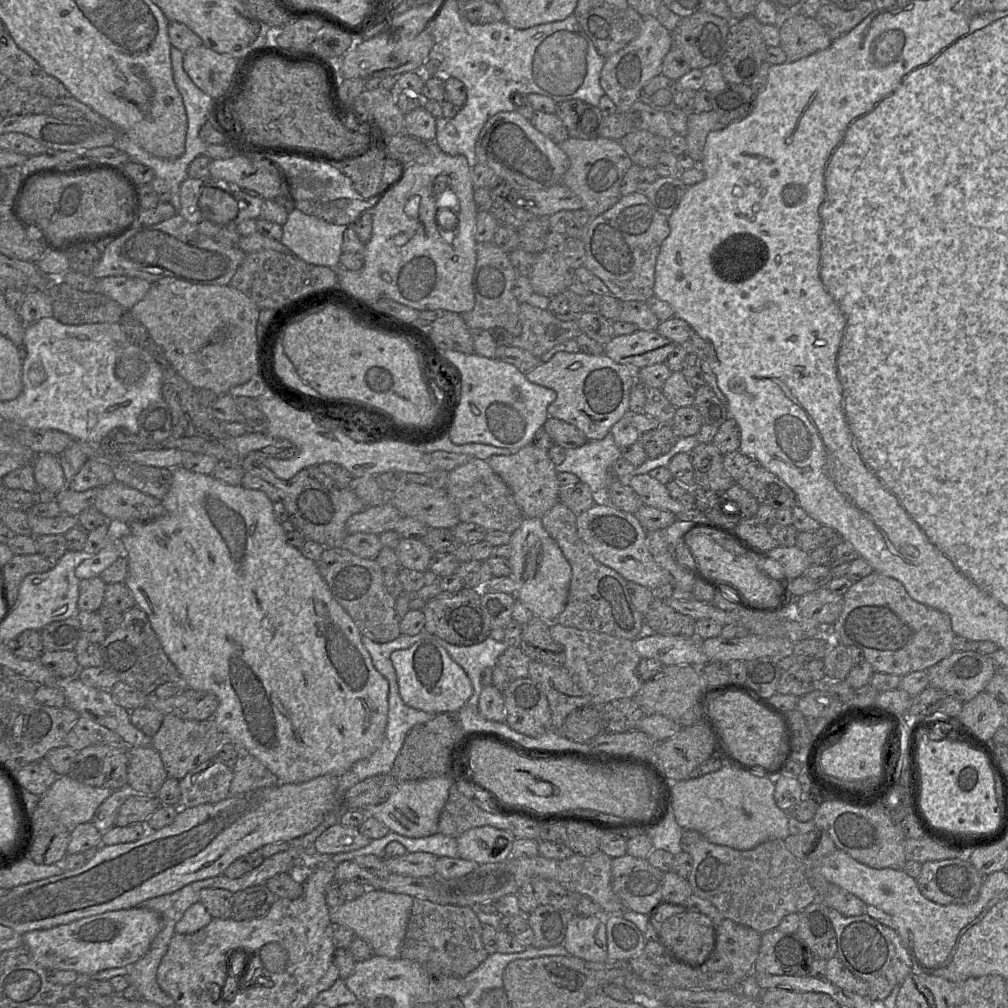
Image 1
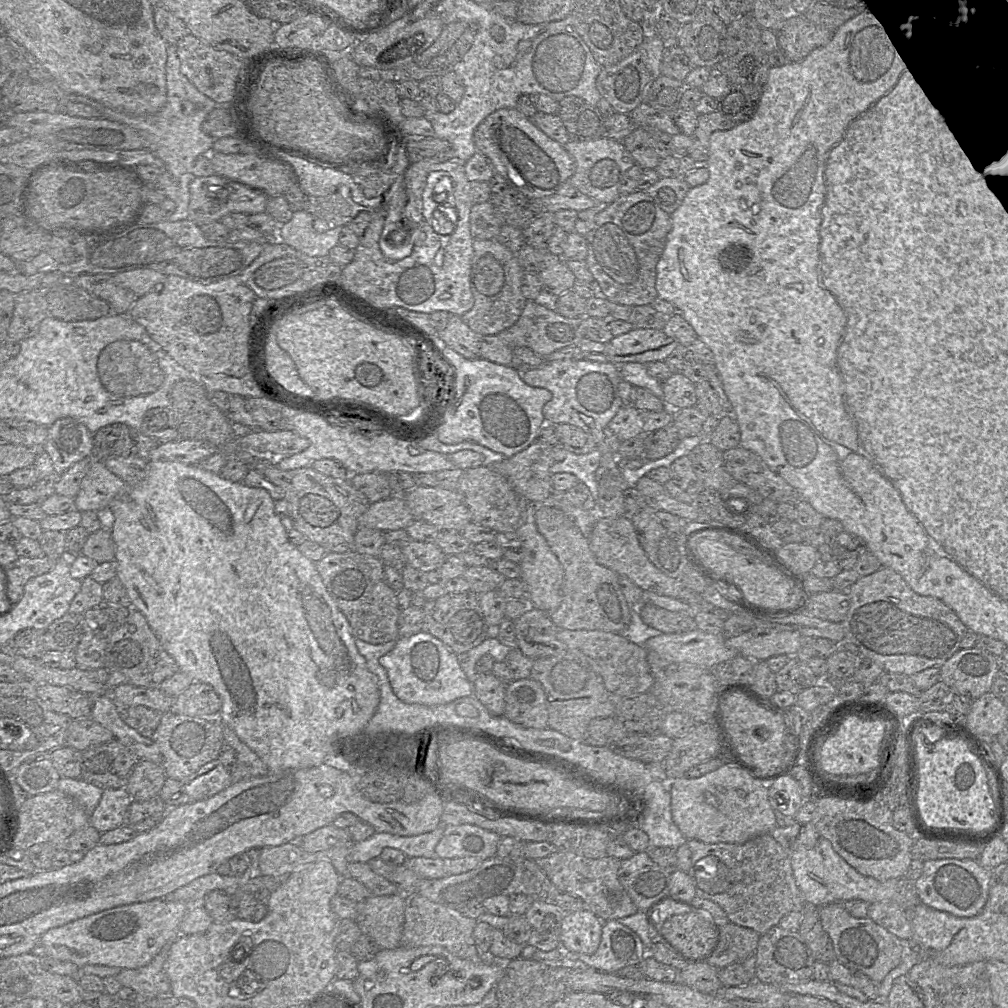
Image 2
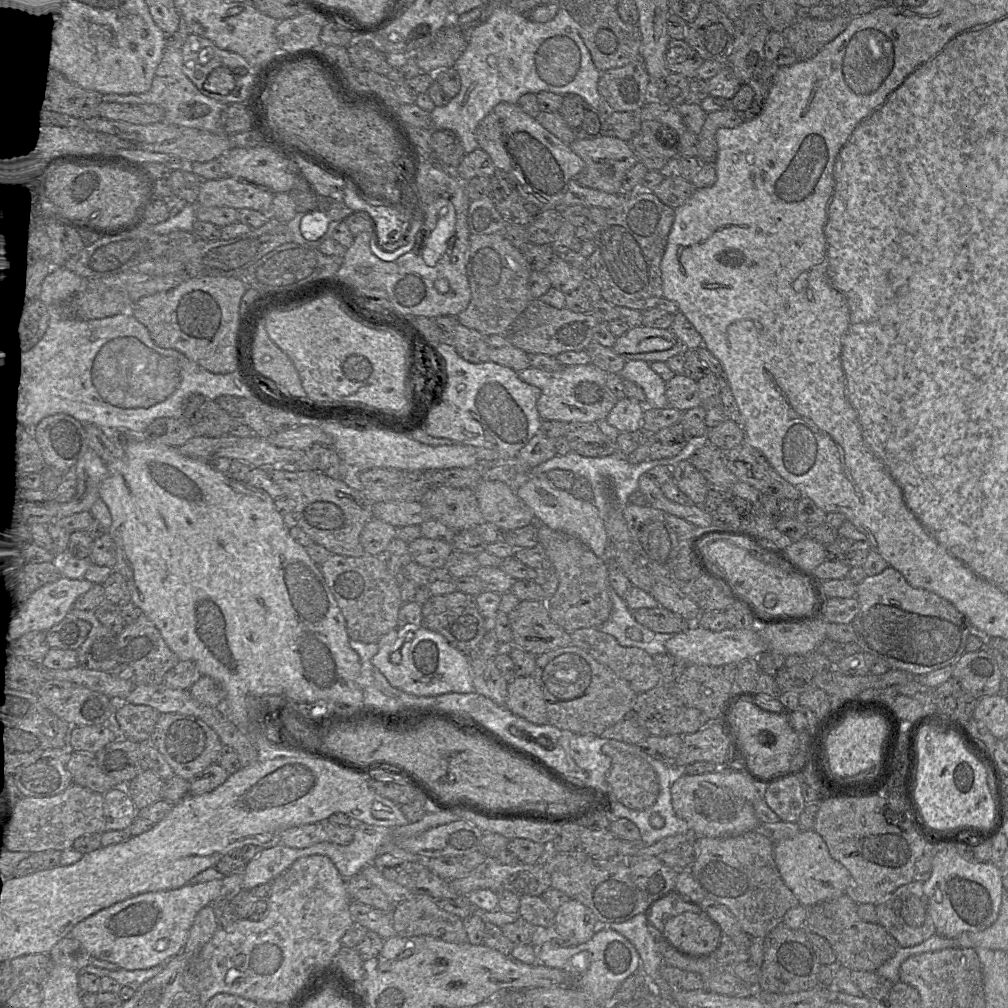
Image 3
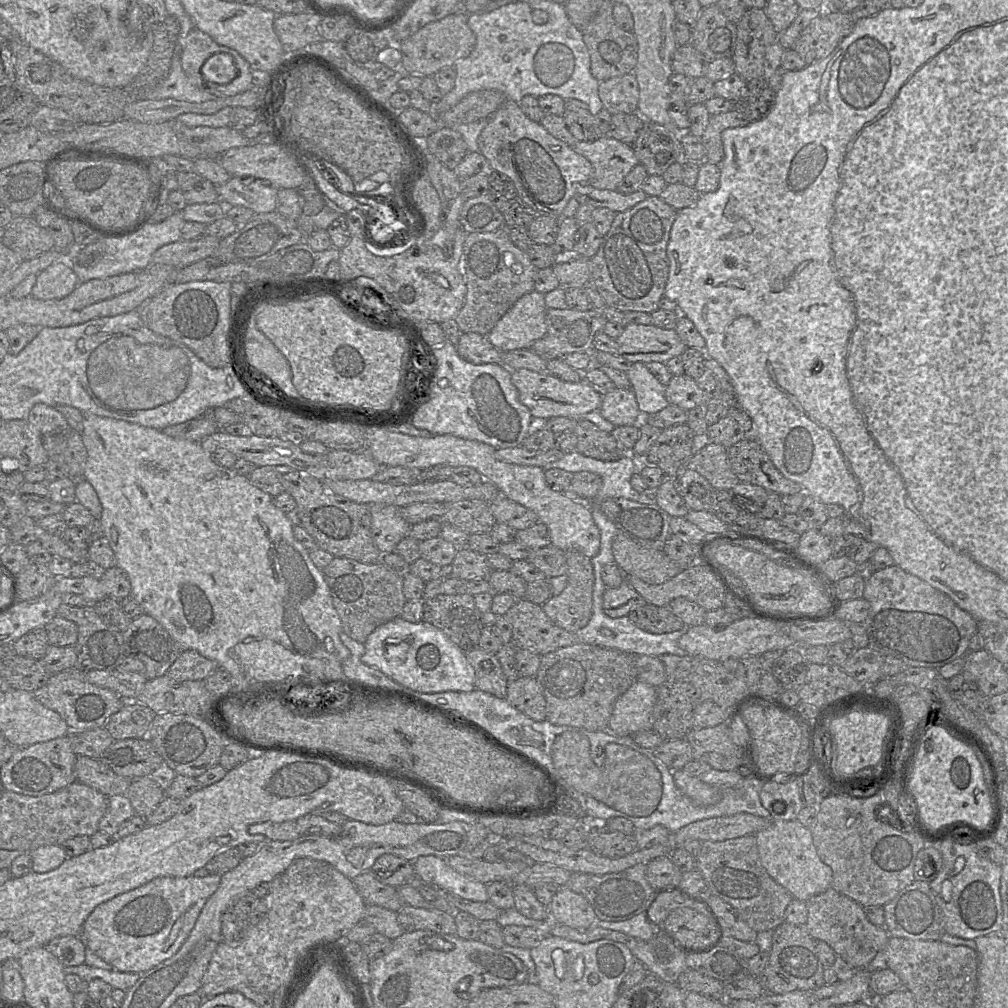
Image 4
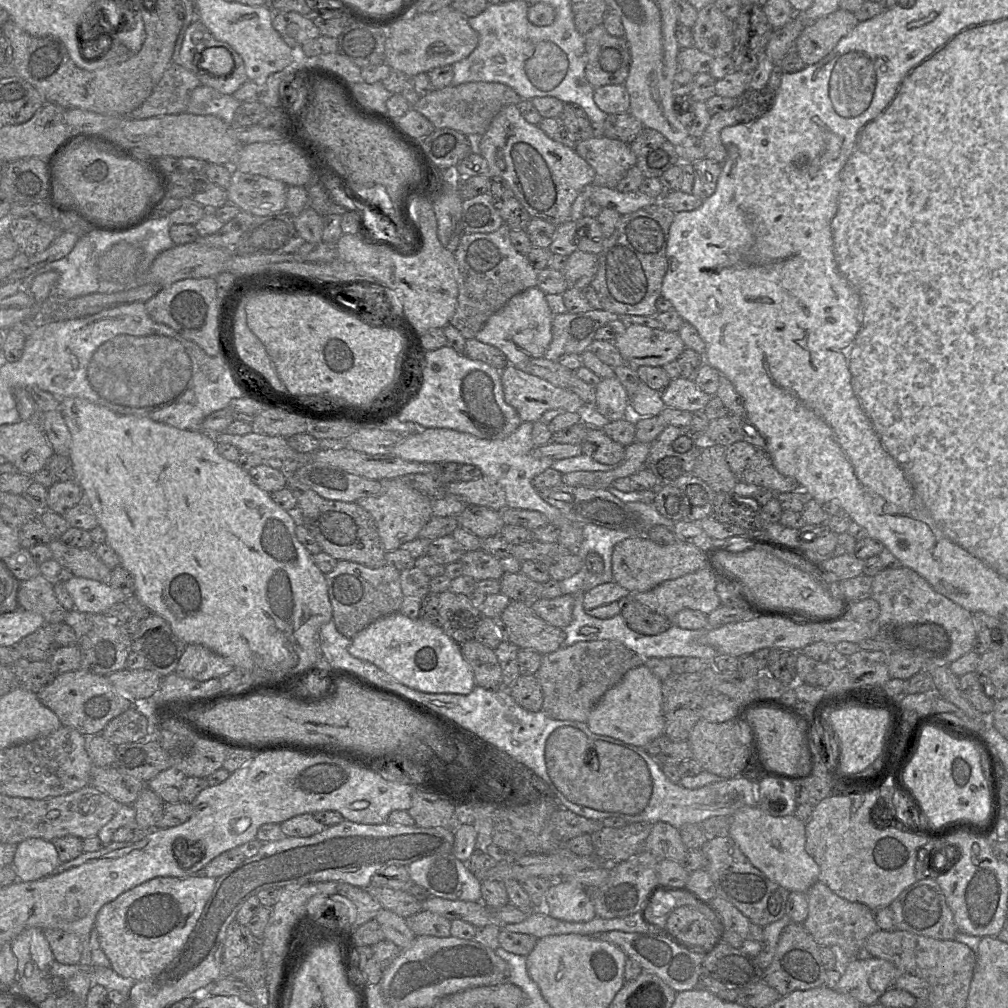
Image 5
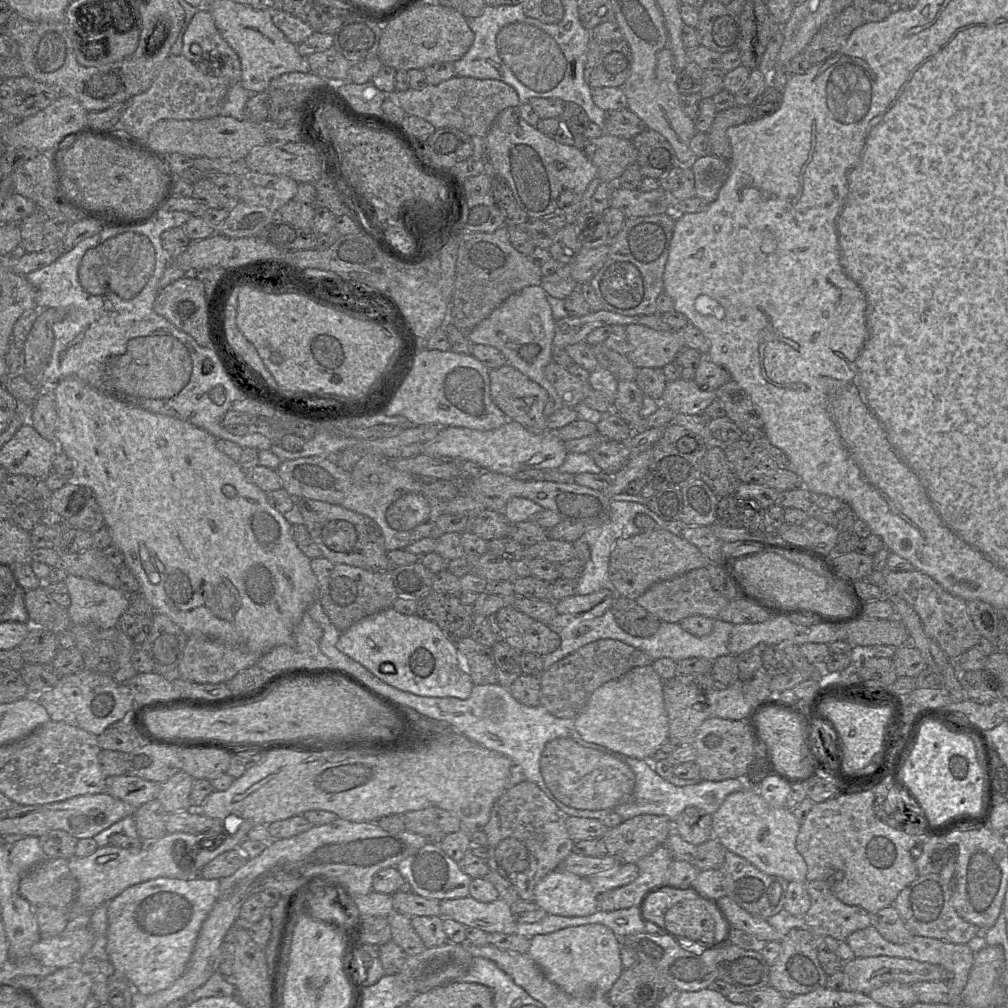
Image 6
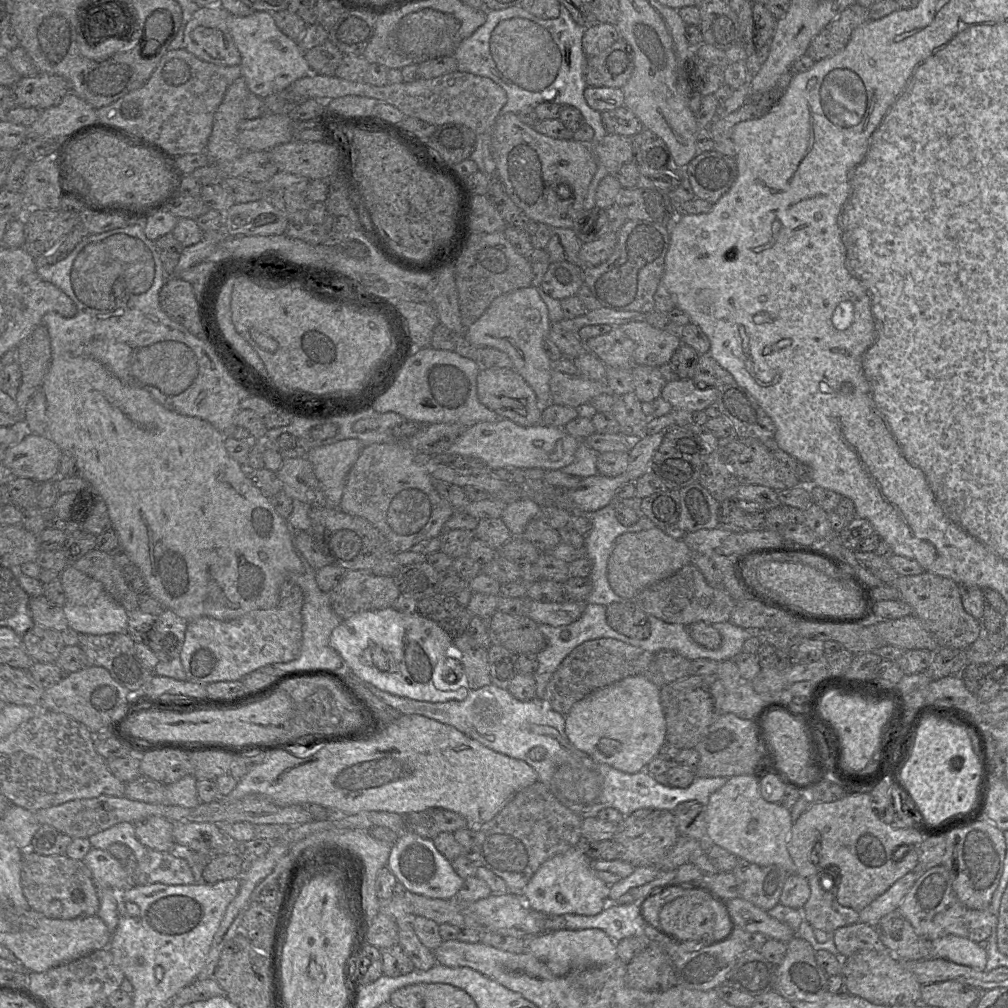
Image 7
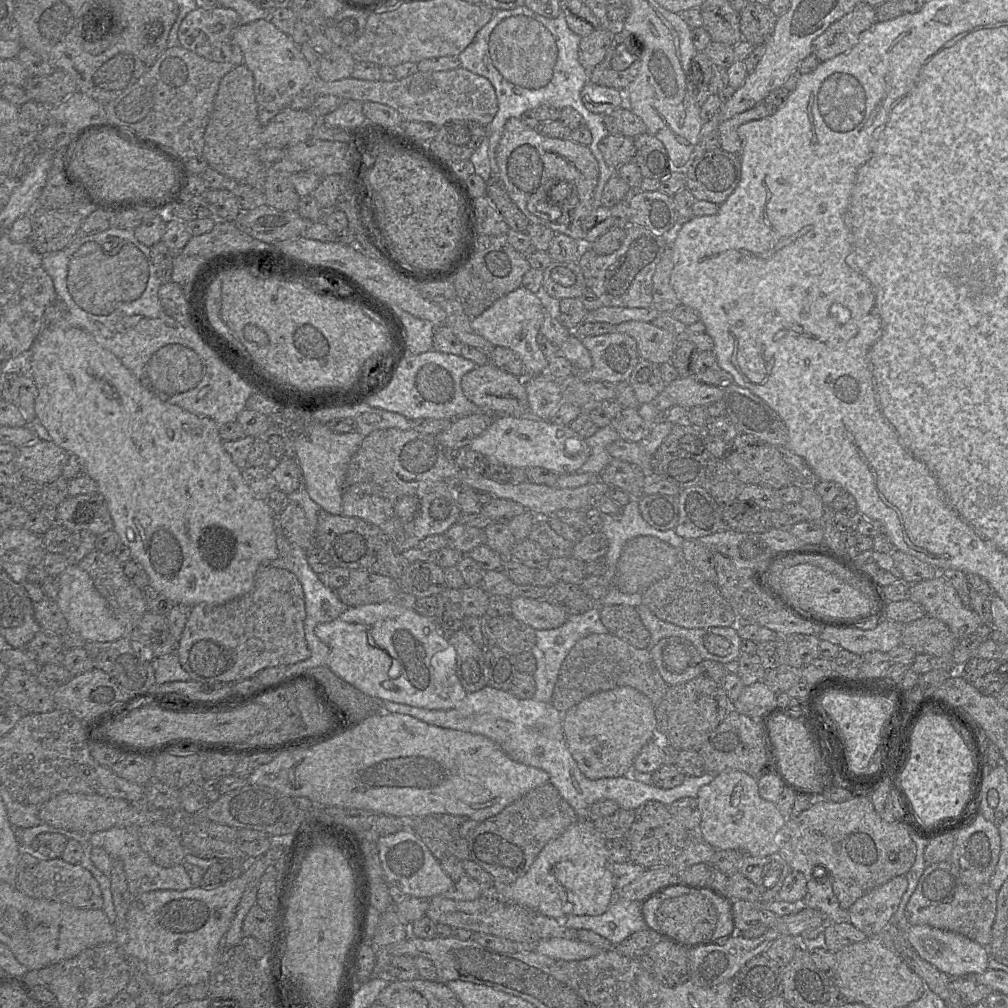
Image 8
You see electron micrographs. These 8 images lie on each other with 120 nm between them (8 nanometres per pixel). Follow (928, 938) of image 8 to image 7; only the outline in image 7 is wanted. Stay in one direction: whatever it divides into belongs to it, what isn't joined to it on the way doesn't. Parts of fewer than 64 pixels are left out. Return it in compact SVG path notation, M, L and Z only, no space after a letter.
M944 936L931 941L937 958L983 971L987 963L987 952L978 943L960 936Z

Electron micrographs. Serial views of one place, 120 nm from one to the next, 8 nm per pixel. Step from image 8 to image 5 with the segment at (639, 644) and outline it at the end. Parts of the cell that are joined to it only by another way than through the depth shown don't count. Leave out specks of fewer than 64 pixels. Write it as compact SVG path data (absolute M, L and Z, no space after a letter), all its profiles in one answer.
M637 600L625 604L620 614L631 630L642 635L657 635L672 625L672 620L656 613Z

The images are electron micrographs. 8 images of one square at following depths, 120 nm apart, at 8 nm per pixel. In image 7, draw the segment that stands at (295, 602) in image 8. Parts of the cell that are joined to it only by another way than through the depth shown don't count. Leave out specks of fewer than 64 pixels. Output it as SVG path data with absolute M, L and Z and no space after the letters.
M285 581L280 588L278 603L273 608L252 610L233 620L201 616L188 621L184 644L180 652L187 680L202 685L219 681L241 681L244 676L261 667L295 660L300 654L302 642L302 605L301 588L293 581Z

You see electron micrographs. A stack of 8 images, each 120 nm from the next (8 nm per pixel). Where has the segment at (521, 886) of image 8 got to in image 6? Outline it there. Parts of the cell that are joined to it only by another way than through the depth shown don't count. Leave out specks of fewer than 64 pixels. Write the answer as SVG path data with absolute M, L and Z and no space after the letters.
M561 869L548 873L534 887L533 902L547 914L583 917L597 911L589 879Z

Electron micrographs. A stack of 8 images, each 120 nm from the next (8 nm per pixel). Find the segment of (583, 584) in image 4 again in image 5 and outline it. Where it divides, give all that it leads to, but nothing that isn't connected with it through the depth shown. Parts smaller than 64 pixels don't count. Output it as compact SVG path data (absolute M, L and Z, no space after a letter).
M562 594L555 598L536 598L530 602L533 611L547 623L565 628L572 621L574 596Z

